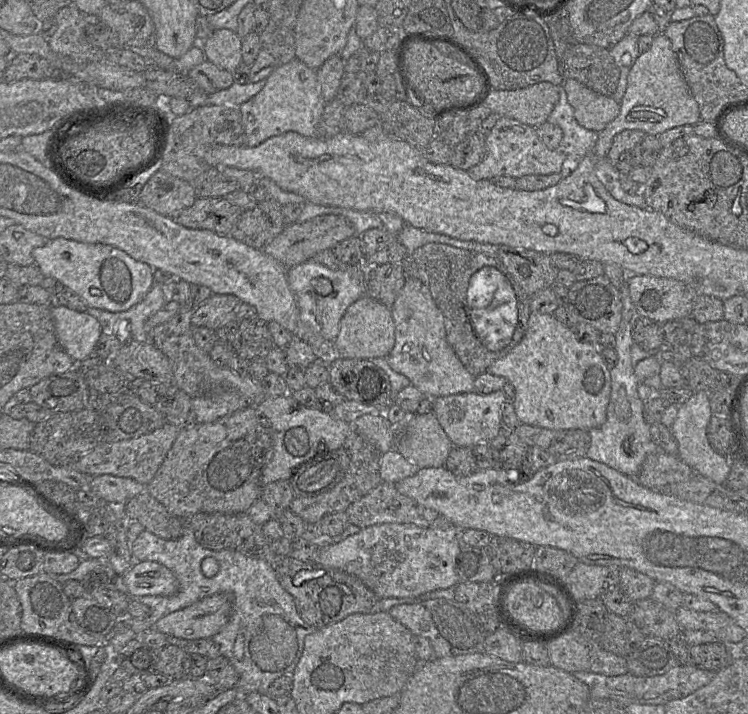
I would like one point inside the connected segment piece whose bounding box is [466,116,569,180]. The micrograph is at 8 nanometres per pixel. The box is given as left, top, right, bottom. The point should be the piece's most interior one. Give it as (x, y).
(513, 148)

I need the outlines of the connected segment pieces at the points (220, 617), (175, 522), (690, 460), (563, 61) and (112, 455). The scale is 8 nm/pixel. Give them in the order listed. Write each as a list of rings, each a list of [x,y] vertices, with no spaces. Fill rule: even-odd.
[[[214,594],[160,618],[152,629],[188,641],[212,638],[229,621],[233,597]]]
[[[148,491],[130,498],[123,505],[130,520],[138,521],[158,537],[174,540],[184,532],[183,521],[171,515]]]
[[[694,392],[690,399],[678,407],[677,417],[670,429],[678,443],[678,457],[698,475],[724,485],[730,472],[730,459],[717,453],[708,440],[707,428],[712,416],[710,394]]]
[[[570,43],[559,60],[562,82],[575,79],[598,94],[612,97],[620,70],[609,49],[582,43]]]
[[[165,422],[162,427],[137,438],[116,442],[100,442],[95,448],[80,457],[73,466],[81,473],[89,476],[107,474],[127,477],[147,485],[164,461],[179,434],[179,430],[180,428],[174,424]]]

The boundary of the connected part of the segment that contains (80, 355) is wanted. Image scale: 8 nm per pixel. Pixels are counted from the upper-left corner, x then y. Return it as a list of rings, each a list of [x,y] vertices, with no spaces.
[[[65,306],[51,307],[50,312],[58,343],[76,364],[93,356],[102,335],[99,321],[87,312]]]

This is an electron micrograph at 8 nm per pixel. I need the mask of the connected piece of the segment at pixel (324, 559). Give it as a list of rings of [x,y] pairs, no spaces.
[[[384,523],[362,528],[339,543],[323,546],[316,565],[357,577],[381,598],[417,597],[458,584],[455,563],[461,545],[459,535],[445,535],[414,524]]]

